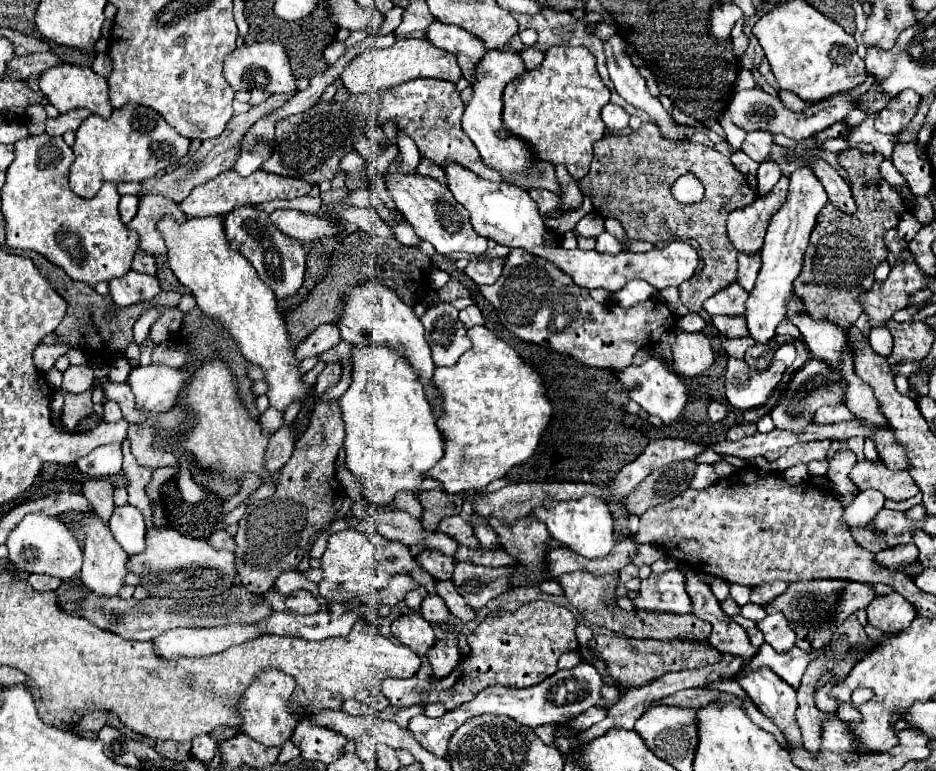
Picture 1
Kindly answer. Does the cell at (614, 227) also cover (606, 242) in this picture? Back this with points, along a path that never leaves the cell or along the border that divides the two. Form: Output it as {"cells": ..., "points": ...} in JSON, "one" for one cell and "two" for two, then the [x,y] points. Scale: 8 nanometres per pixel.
{"cells":"two","points":[[605,231],[609,232],[610,234],[612,234],[612,236],[615,236],[620,241],[620,244],[623,246],[623,251]]}

